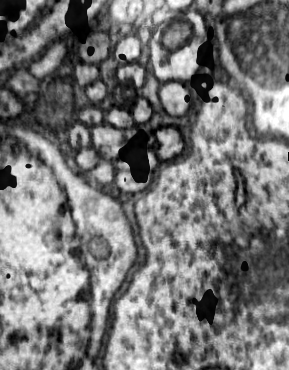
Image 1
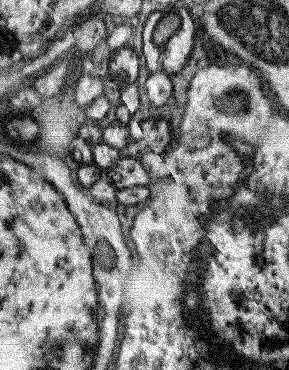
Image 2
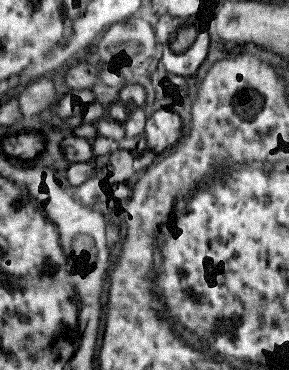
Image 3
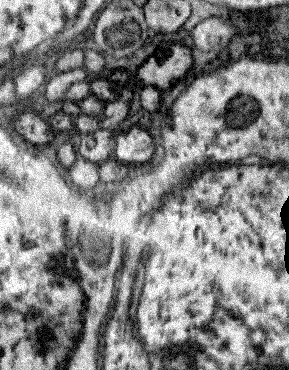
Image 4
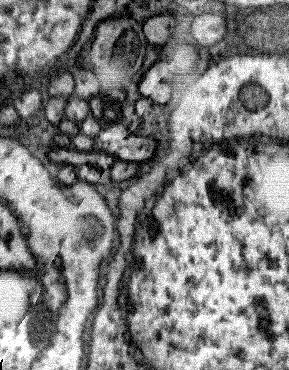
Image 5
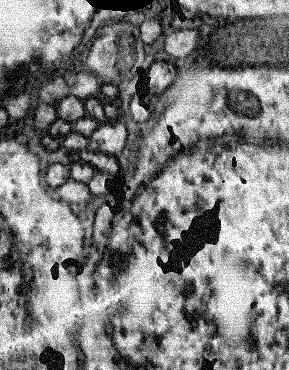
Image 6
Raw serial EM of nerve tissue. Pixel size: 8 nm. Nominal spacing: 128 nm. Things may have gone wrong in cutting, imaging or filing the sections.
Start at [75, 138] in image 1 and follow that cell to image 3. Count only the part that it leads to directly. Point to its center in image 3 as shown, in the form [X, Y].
[79, 151]

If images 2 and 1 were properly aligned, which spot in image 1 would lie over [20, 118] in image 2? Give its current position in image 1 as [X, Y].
[17, 105]

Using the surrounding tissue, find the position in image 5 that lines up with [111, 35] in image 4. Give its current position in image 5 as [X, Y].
[110, 46]

